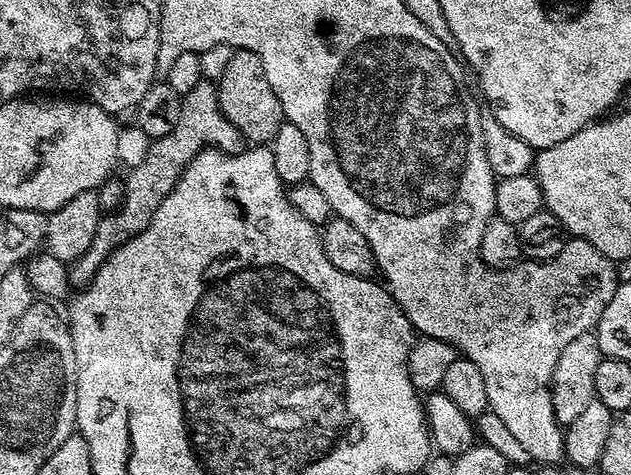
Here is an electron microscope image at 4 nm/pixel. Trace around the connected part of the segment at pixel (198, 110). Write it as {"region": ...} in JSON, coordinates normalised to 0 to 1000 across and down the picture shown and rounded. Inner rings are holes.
{"region":[[[334,168],[317,171],[307,192],[287,202],[285,215],[288,242],[282,242],[282,267],[276,267],[269,284],[246,291],[223,347],[201,358],[203,373],[195,375],[197,417],[190,421],[190,432],[182,444],[160,455],[143,520],[136,520],[122,549],[113,552],[108,583],[116,602],[132,604],[146,594],[162,554],[168,554],[168,545],[184,522],[231,486],[244,444],[250,444],[257,419],[269,411],[276,385],[282,385],[288,360],[301,343],[301,335],[307,335],[307,326],[328,312],[349,314],[353,322],[382,322],[390,312],[388,293],[377,267],[371,267],[371,259],[365,259],[365,251],[352,242],[342,183]]]}

